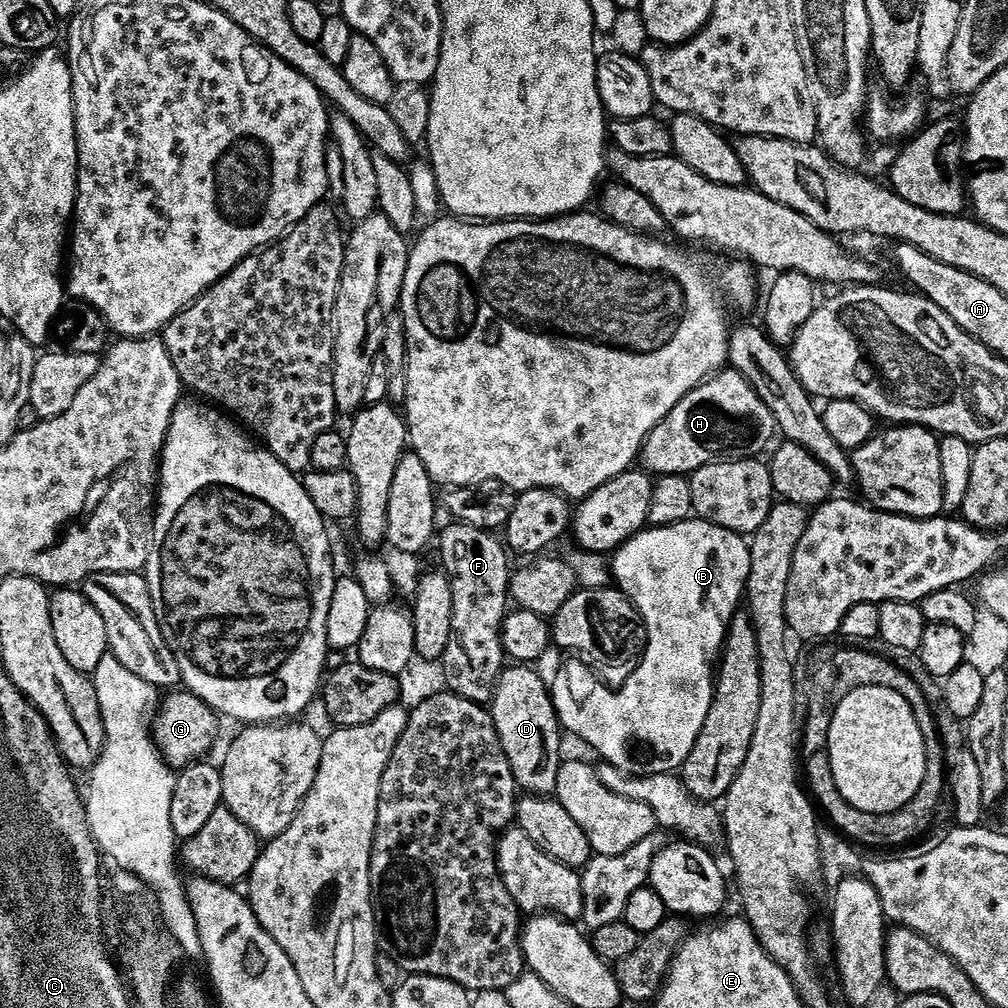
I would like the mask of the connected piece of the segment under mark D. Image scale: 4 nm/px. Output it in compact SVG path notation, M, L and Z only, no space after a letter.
M508 666L492 690L490 711L502 750L516 779L517 789L530 796L551 797L558 786L562 724L549 685L532 666Z

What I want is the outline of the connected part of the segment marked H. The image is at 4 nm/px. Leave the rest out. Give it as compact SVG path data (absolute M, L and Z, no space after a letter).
M724 370L690 390L690 394L686 394L686 398L682 398L682 402L678 402L678 406L674 406L668 417L648 435L642 453L643 467L656 478L688 476L702 466L729 459L736 448L732 432L749 432L752 436L746 437L744 444L753 448L756 454L764 454L760 452L766 451L768 443L778 436L774 414L766 410L766 402L758 398L750 382L736 372Z

